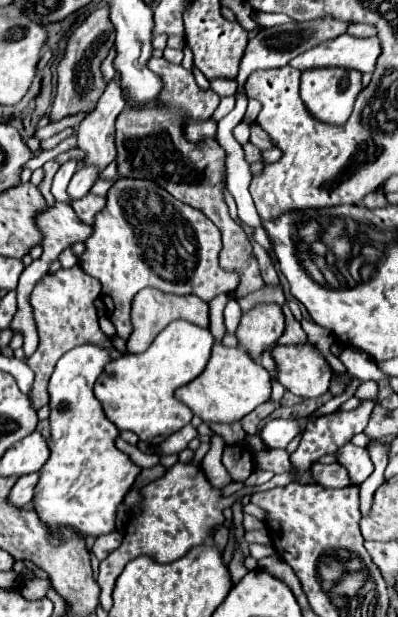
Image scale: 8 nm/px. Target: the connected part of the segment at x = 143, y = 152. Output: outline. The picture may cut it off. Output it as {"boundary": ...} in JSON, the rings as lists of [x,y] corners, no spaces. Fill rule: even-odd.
{"boundary":[[[152,57],[148,69],[154,71],[162,81],[162,95],[152,103],[132,103],[132,97],[122,91],[126,107],[116,119],[116,163],[120,177],[150,179],[164,187],[170,195],[188,203],[196,209],[202,209],[204,215],[216,223],[222,233],[222,251],[220,265],[230,271],[240,273],[240,285],[236,289],[236,299],[246,297],[252,291],[264,287],[264,281],[258,271],[258,261],[252,255],[250,241],[246,233],[230,219],[228,205],[224,201],[226,189],[226,157],[228,153],[218,143],[216,137],[204,137],[202,143],[194,143],[186,137],[186,121],[192,117],[196,121],[208,121],[214,109],[220,103],[218,93],[212,89],[200,89],[192,71],[182,65],[174,65],[166,59]]]}

